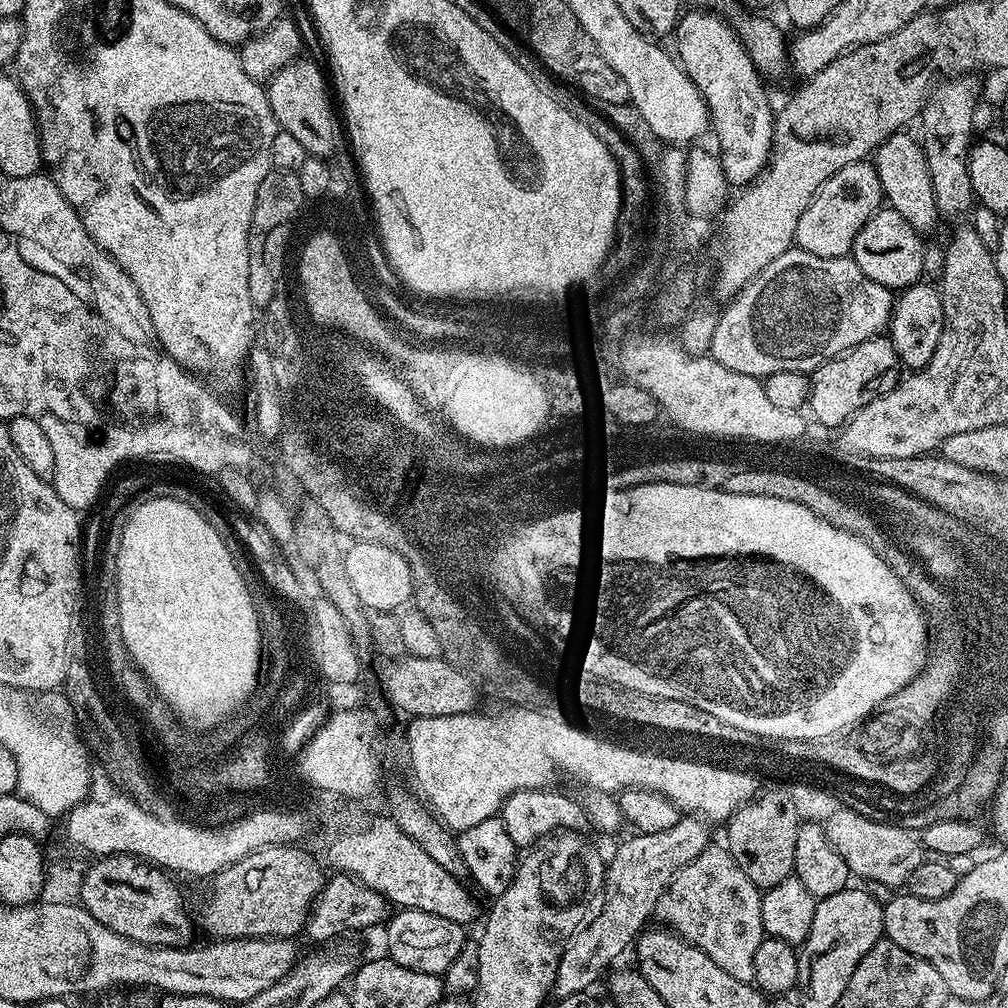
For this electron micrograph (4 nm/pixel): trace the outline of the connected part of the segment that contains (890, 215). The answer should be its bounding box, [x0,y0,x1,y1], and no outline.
[850,206,925,290]

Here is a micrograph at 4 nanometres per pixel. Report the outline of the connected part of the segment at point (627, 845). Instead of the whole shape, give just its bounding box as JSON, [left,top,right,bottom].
[551,821,710,1000]

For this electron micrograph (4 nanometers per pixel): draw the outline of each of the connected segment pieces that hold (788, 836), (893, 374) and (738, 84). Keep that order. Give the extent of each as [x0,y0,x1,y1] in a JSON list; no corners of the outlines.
[[726,792,799,890],[810,334,902,429],[674,10,774,186]]

